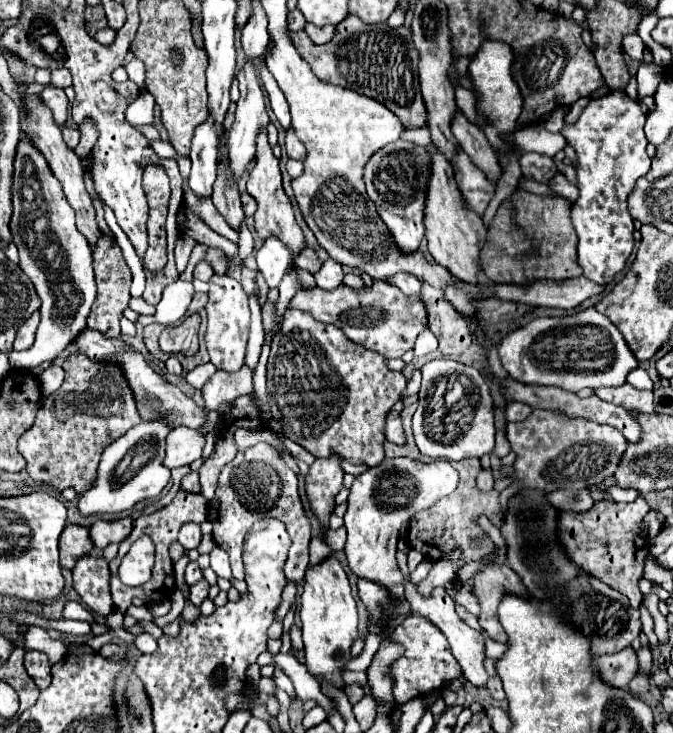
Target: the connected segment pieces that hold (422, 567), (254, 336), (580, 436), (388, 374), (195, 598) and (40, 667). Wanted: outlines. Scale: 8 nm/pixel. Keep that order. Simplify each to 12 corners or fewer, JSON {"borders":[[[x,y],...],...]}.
{"borders":[[[431,559],[422,561],[412,573],[412,583],[428,577],[432,565]],[[250,295],[246,363],[254,369],[264,341],[258,295]],[[552,409],[508,423],[502,513],[524,489],[586,489],[616,473],[616,427]],[[288,309],[268,405],[316,459],[384,459],[406,377]],[[200,579],[190,587],[188,601],[196,607],[208,597],[210,585]],[[26,651],[26,671],[40,691],[50,685],[50,665],[42,651]]]}

